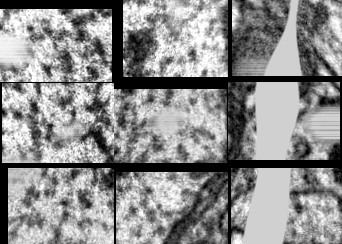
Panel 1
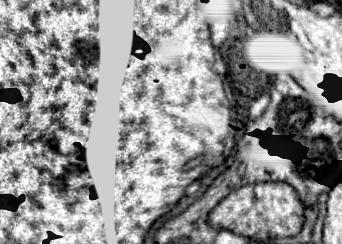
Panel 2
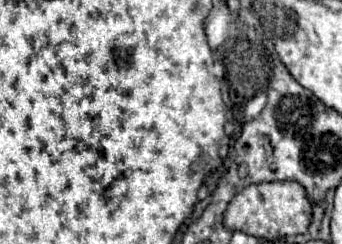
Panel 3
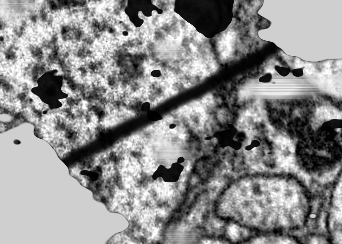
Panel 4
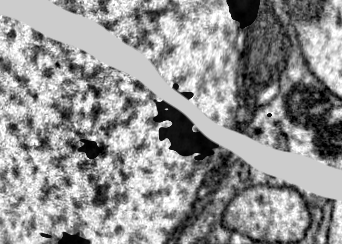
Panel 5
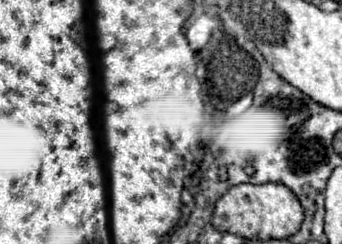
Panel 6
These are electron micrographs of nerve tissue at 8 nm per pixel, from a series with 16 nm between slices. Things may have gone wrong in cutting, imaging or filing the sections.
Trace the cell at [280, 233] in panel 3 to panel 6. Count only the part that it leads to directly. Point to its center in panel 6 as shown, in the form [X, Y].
[255, 211]

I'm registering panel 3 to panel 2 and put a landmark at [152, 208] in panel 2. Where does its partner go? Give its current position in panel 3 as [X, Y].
[175, 213]

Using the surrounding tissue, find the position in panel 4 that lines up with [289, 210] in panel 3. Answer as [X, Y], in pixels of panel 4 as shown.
[285, 203]

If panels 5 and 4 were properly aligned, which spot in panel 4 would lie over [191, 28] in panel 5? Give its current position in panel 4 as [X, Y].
[173, 76]

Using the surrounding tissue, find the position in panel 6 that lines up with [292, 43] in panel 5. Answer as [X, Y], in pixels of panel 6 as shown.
[262, 64]

